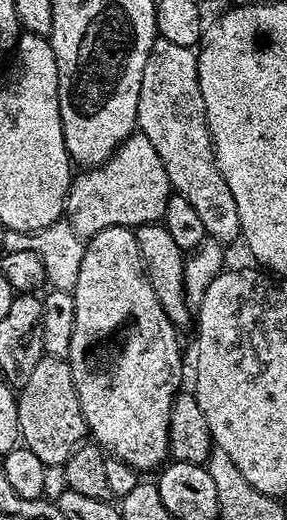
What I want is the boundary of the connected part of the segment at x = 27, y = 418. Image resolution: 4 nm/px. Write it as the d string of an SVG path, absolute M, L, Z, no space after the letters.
M42 355L27 382L17 392L19 406L19 430L21 444L39 457L46 466L63 466L67 458L87 436L83 410L79 406L79 394L75 394L75 378L71 378L68 359Z

